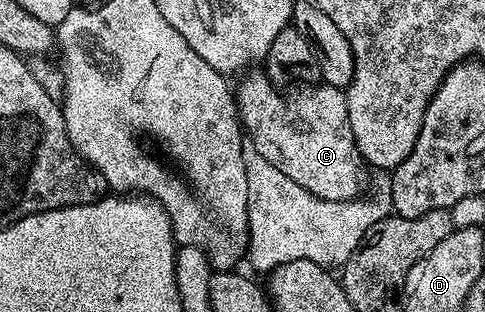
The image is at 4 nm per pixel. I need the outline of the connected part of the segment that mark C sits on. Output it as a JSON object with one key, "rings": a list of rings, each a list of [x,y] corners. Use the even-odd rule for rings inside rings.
{"rings":[[[264,71],[253,72],[241,85],[236,85],[235,99],[237,116],[248,143],[286,180],[306,188],[315,196],[325,200],[347,200],[358,195],[357,147],[351,134],[351,122],[347,118],[345,93],[340,88],[324,82],[313,82],[301,86],[298,92],[289,92],[284,96],[282,89],[274,85]]]}

